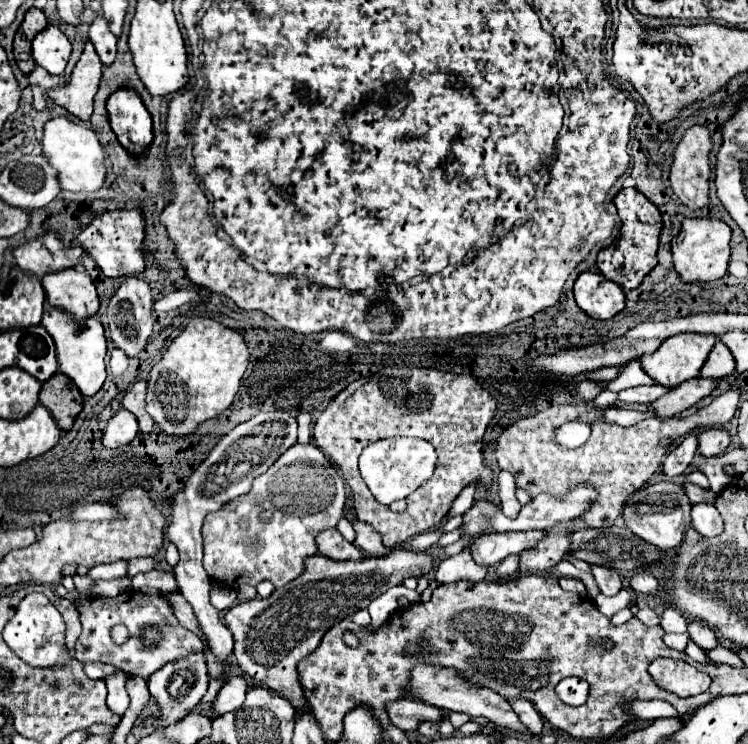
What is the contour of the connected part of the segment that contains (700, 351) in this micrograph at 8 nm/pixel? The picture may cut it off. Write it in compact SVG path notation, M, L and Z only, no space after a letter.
M673 336L673 340L665 340L657 352L643 356L639 362L657 384L675 388L681 382L699 376L713 344L713 336Z

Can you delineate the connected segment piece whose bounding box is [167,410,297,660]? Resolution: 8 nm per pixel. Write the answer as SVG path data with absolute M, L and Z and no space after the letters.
M281 410L275 412L261 412L255 418L239 424L231 432L227 432L217 446L209 452L209 456L199 464L199 468L191 474L185 488L171 498L169 514L171 522L167 526L169 540L177 546L181 560L173 568L177 586L185 600L193 606L193 612L201 624L201 630L207 636L207 644L213 654L227 660L233 652L233 636L229 628L223 624L219 610L215 610L209 602L211 580L203 568L203 546L201 546L201 526L209 512L219 510L233 498L239 498L251 490L251 484L261 472L265 474L269 466L297 442L297 420Z

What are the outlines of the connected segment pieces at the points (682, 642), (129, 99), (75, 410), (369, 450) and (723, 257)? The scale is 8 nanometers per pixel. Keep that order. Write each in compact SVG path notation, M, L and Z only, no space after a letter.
M665 634L663 636L663 642L669 646L669 648L675 648L675 650L685 650L687 642L689 642L689 634Z
M121 88L107 100L109 122L117 140L131 156L143 156L153 142L153 124L141 98L129 88Z
M55 374L41 388L41 404L49 408L61 430L71 430L77 414L83 410L83 396L73 388L73 382L65 374Z
M387 438L369 444L359 456L359 472L369 486L371 494L381 504L391 504L395 500L407 498L425 480L431 478L435 470L435 448L421 438Z
M685 218L681 232L671 240L673 268L683 282L713 282L725 276L729 262L729 238L731 228L721 220L709 218Z

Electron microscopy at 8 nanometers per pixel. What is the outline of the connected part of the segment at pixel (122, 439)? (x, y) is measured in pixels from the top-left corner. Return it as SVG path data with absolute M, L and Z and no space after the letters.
M121 408L107 424L107 430L103 434L103 446L121 448L129 444L137 436L137 432L137 418L131 412L125 412L125 408Z

